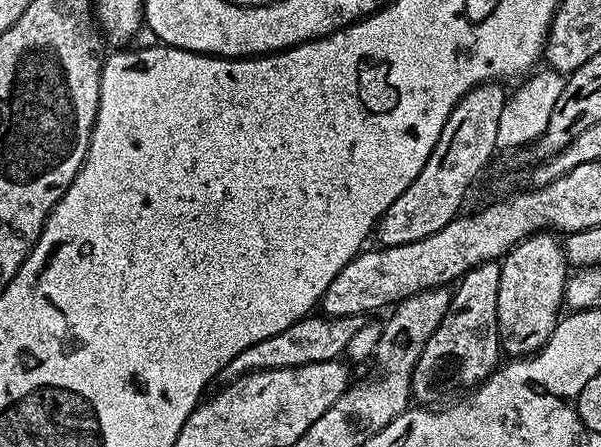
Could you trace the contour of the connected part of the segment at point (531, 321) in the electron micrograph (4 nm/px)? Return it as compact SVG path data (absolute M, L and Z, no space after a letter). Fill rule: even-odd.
M552 232L531 234L504 255L500 262L496 315L500 345L505 355L536 354L548 343L562 314L569 273L570 267L561 239Z

